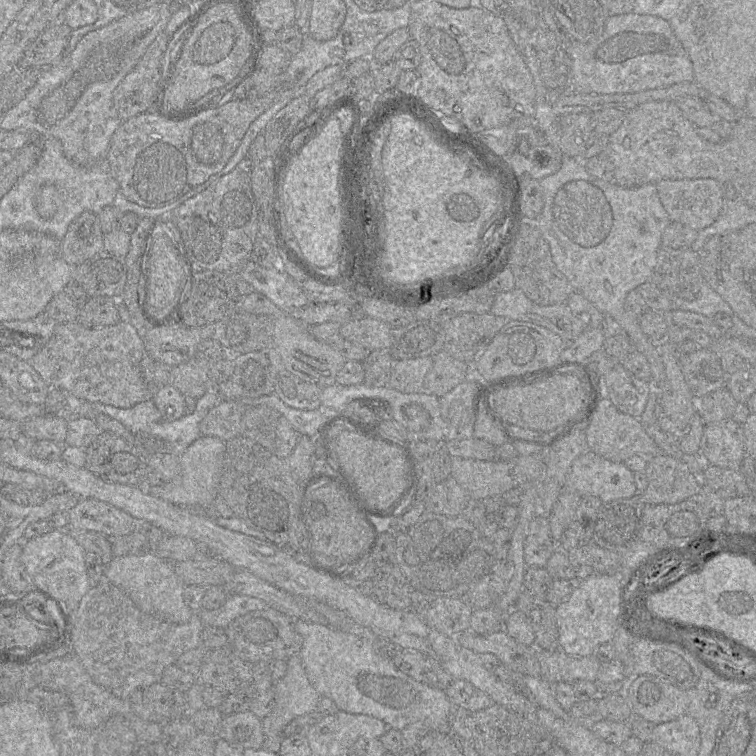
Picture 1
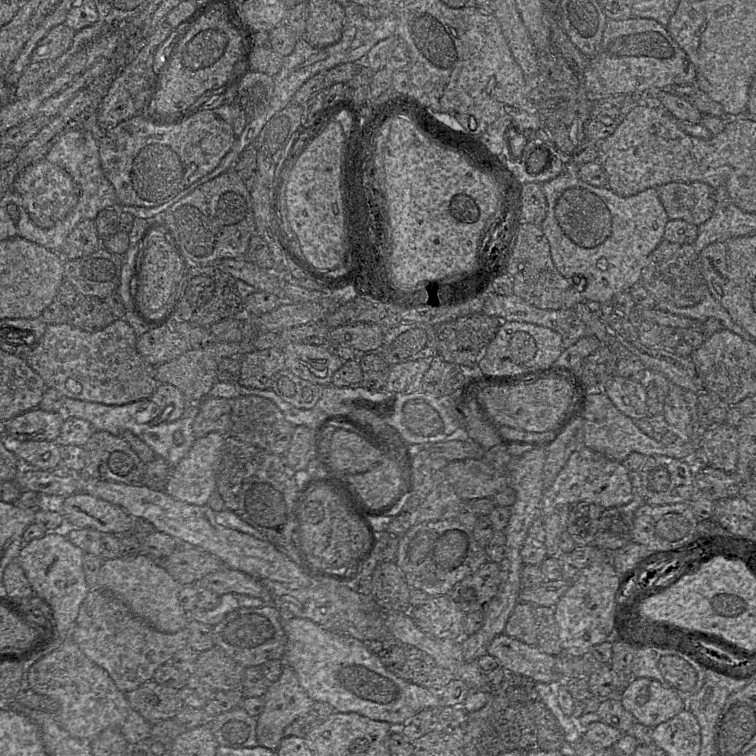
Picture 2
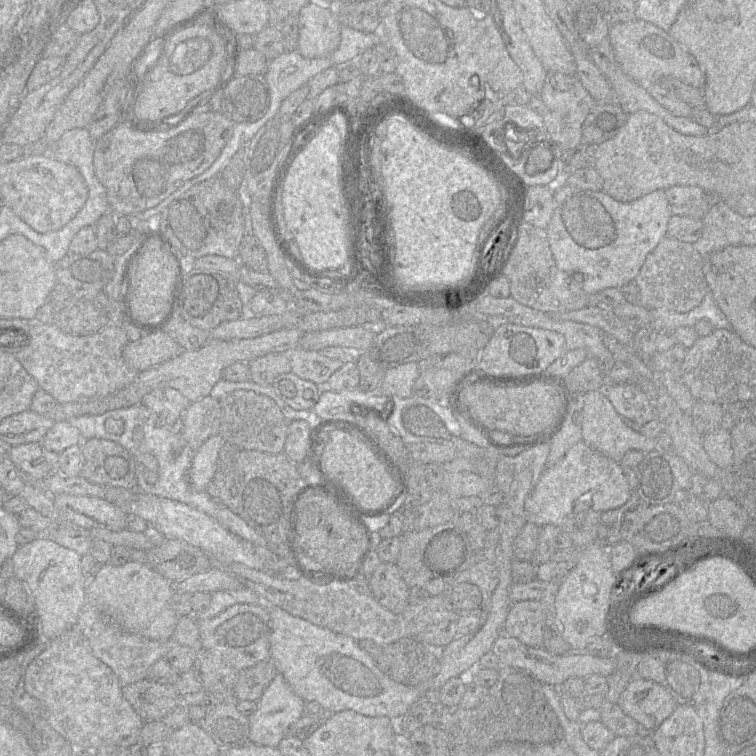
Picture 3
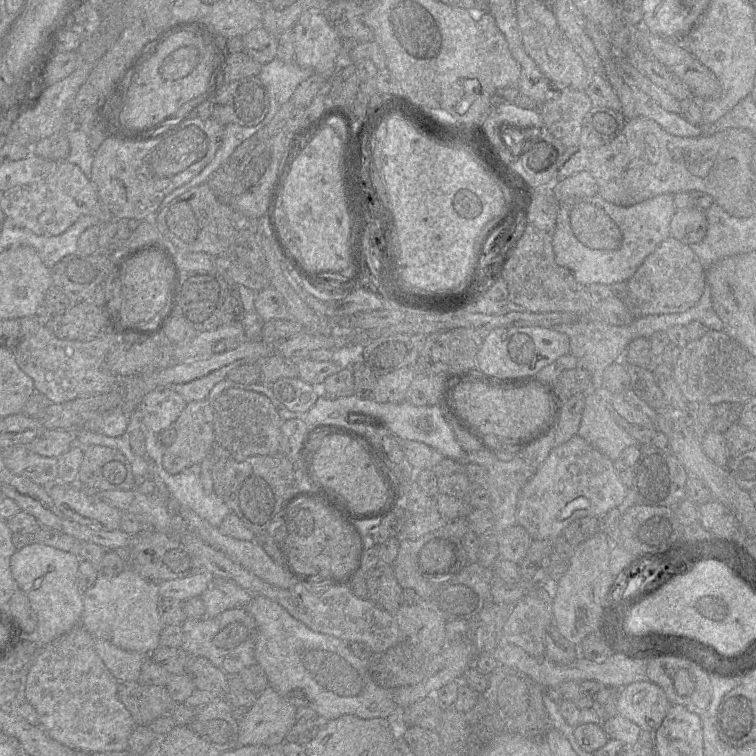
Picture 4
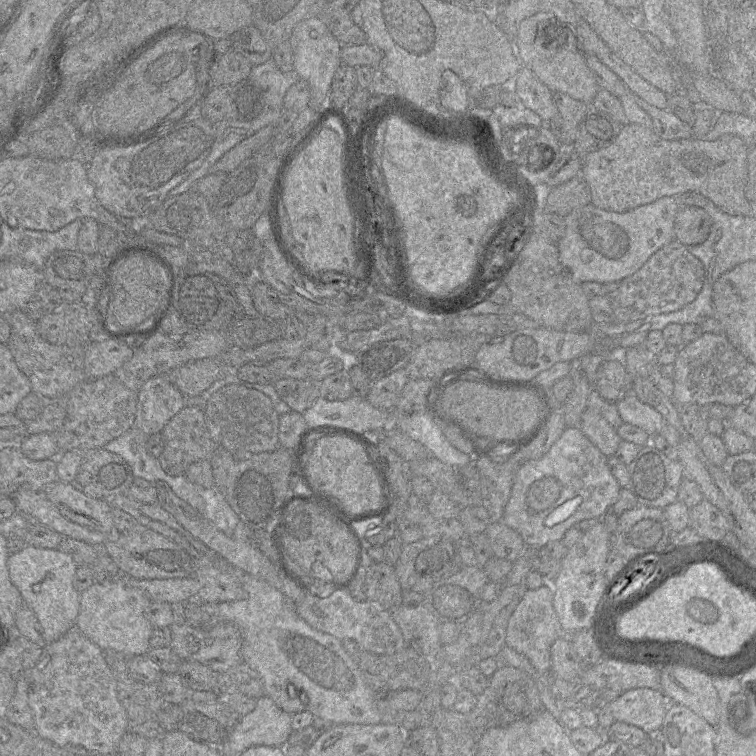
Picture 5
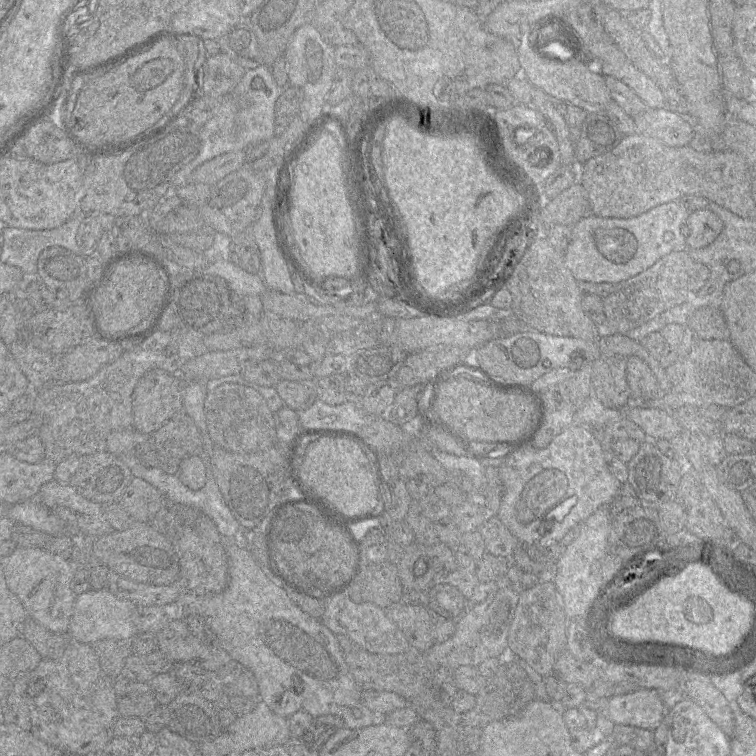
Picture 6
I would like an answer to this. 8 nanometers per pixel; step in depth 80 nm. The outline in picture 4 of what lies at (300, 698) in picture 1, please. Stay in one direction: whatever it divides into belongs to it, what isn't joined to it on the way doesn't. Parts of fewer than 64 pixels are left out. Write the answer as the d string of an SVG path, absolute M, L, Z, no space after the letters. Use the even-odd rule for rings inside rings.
M268 686L239 722L238 747L282 746L288 731L296 722L296 709Z

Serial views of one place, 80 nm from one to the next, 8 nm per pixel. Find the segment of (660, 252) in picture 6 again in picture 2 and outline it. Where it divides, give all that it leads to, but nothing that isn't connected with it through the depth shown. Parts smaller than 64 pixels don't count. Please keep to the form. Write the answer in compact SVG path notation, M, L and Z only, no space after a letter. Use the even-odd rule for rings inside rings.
M567 167L557 177L542 183L547 202L546 217L540 227L546 236L554 266L581 292L583 301L593 306L610 305L612 298L641 281L641 273L648 256L663 240L669 221L658 196L657 188L648 188L635 195L623 197L609 187L597 187L582 181L576 173L578 167Z

